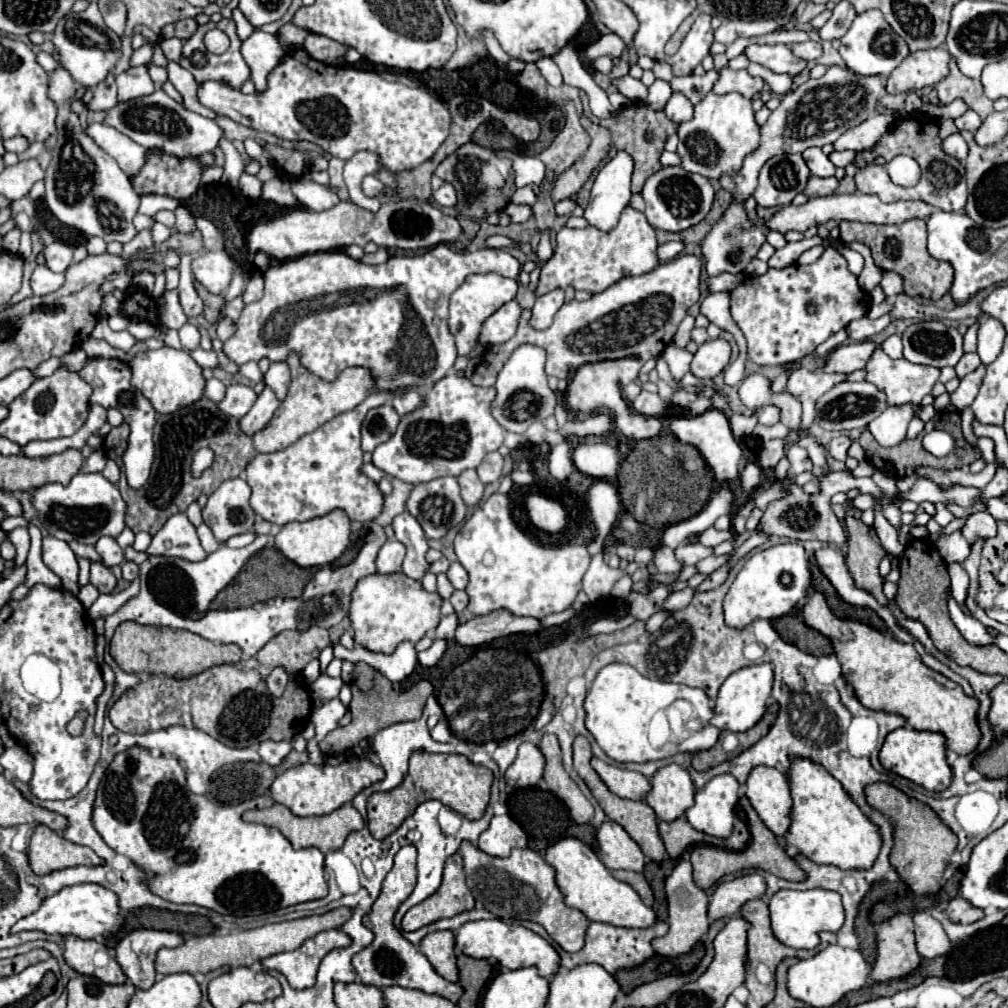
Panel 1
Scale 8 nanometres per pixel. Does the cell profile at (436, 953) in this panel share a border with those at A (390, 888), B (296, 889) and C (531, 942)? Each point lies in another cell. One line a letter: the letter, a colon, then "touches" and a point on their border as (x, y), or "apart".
A: touches (433, 967)
B: apart
C: touches (454, 944)

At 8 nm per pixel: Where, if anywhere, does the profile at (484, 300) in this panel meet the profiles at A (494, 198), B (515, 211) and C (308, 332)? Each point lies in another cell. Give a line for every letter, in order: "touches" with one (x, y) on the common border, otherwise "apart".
A: apart
B: apart
C: touches (456, 289)

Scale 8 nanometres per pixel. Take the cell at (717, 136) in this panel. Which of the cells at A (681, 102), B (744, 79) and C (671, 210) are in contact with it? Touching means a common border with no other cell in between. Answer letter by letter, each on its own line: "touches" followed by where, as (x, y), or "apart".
A: touches (691, 118)
B: touches (732, 91)
C: touches (694, 172)

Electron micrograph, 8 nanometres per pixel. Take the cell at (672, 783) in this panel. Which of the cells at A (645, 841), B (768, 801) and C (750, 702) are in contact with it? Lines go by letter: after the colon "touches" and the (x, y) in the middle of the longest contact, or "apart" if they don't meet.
A: touches (651, 809)
B: apart
C: apart

